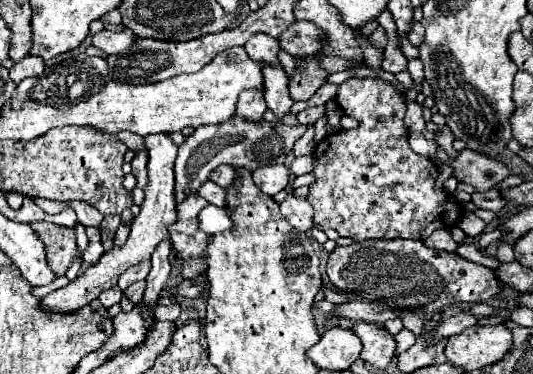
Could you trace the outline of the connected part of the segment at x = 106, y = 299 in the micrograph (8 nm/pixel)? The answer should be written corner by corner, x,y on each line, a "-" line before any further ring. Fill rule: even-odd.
113,286
111,290
103,290
103,292
99,294
99,302
101,302
105,308
111,308
113,304
117,304
117,302
121,300
121,296
123,296
123,290
121,290
119,286

